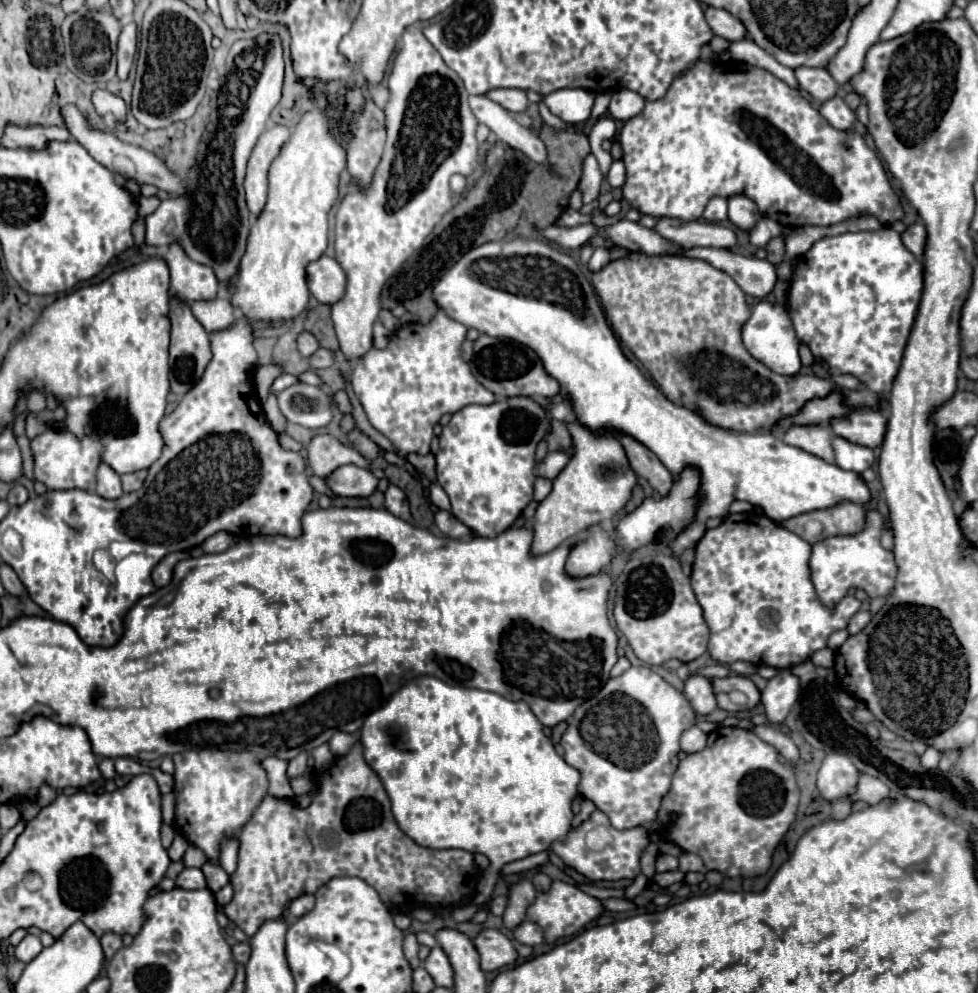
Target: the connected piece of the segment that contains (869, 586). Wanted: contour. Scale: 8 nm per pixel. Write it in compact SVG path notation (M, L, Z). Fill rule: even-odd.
M868 510L864 528L858 534L828 536L812 546L814 556L810 556L810 576L822 604L836 604L840 598L846 596L846 590L850 588L864 590L870 600L886 596L894 590L898 566L894 562L894 554L880 544L880 532L882 514L878 510Z

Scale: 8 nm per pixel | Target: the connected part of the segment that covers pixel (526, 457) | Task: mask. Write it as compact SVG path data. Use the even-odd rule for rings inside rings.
M524 396L498 400L488 406L466 406L458 410L452 420L444 426L440 434L440 450L436 452L436 482L444 488L450 498L450 512L466 524L476 536L496 538L504 530L508 530L514 520L522 514L522 510L532 500L532 486L534 486L534 452L538 440L548 434L550 418L546 416L544 408Z

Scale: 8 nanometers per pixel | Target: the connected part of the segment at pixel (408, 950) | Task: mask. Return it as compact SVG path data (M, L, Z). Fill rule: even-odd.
M406 934L404 938L404 956L408 960L408 964L412 966L412 970L416 970L420 966L420 958L418 958L418 942L414 934Z

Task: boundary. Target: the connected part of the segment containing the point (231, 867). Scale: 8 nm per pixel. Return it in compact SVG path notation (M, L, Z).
M226 840L220 850L220 866L226 870L228 876L234 874L236 870L236 860L238 860L238 840Z

